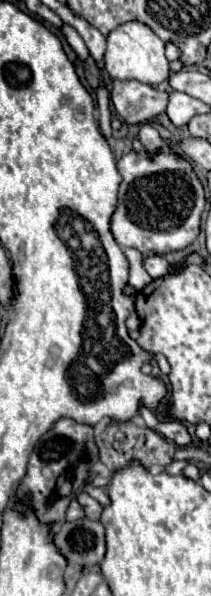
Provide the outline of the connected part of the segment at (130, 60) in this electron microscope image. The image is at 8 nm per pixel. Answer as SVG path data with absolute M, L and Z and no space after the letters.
M128 21L116 27L108 35L108 47L106 47L106 73L110 79L136 79L148 85L158 85L168 79L170 75L170 63L164 55L164 41L144 23L140 21Z

